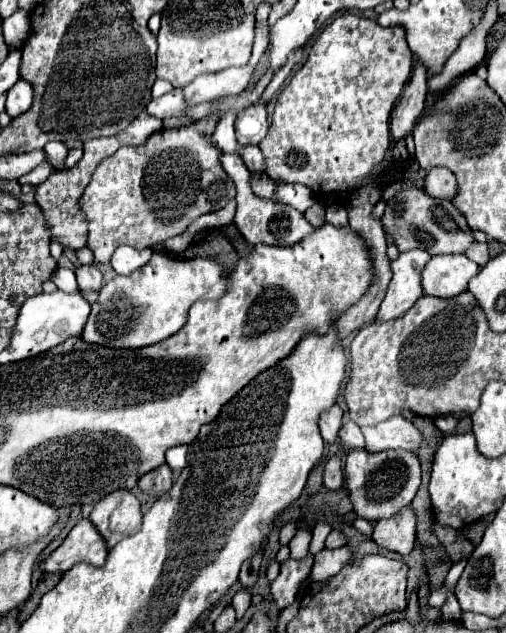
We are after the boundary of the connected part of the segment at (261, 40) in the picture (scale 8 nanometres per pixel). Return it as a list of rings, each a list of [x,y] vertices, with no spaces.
[[[256,29],[254,44],[252,49],[252,56],[256,52],[256,56],[260,56],[260,59],[264,52],[266,51],[269,43],[269,33],[267,31],[261,31]]]

